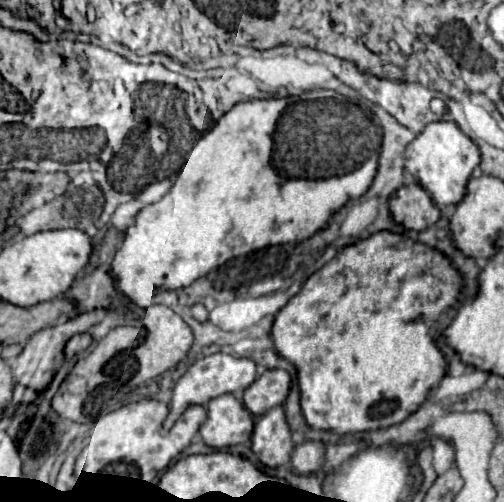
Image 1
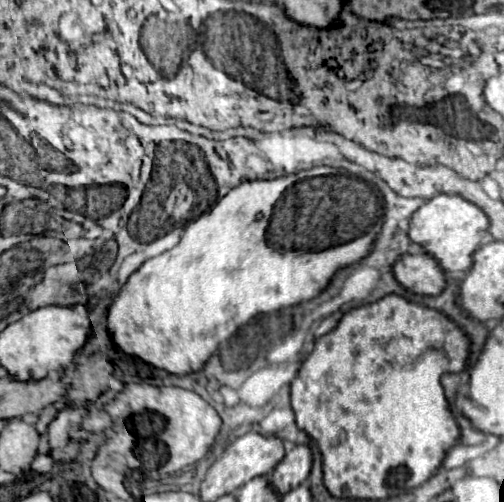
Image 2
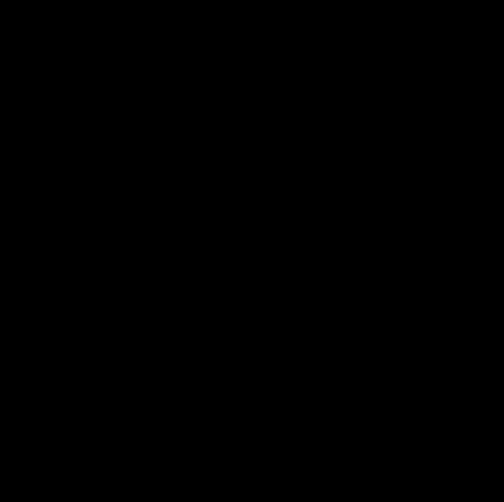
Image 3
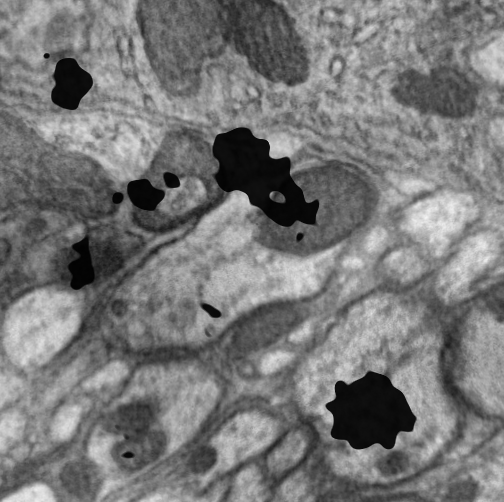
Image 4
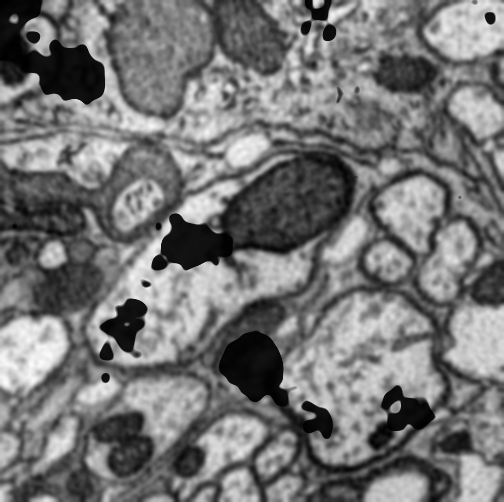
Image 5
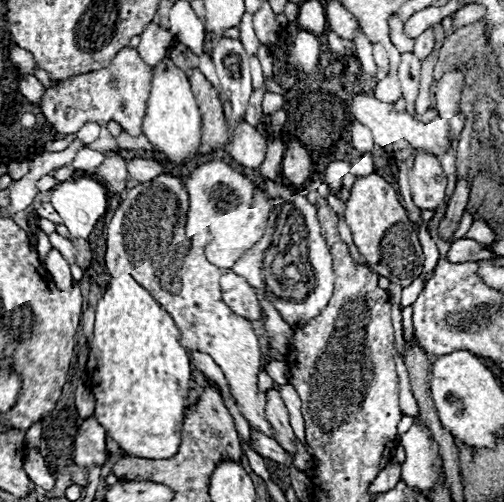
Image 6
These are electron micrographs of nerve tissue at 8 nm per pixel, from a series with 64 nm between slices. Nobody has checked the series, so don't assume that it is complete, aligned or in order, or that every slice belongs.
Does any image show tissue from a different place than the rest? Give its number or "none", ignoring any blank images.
6

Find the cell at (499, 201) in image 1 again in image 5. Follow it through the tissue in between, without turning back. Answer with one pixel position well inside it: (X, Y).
(455, 248)

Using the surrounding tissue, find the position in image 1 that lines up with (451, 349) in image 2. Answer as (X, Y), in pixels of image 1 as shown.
(433, 288)

